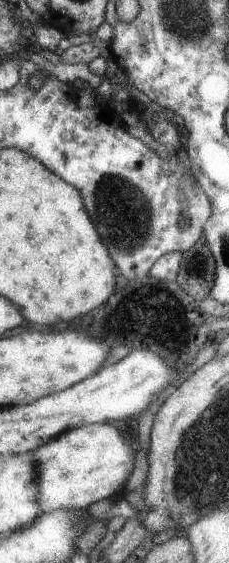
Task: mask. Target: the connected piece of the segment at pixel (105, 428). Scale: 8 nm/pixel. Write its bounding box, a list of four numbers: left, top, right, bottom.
[30,423,136,514]

